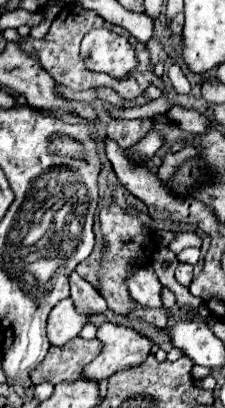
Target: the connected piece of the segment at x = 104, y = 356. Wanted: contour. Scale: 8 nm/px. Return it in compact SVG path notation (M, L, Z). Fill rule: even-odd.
M110 322L98 328L96 338L100 340L102 350L82 372L82 378L92 382L102 382L120 370L140 366L152 346L146 336Z

